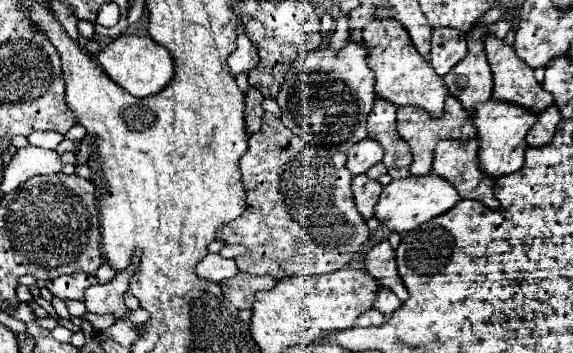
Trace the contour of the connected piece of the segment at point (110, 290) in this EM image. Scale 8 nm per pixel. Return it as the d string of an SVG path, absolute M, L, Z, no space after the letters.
M135 249L127 269L117 273L109 283L91 285L89 289L85 289L85 305L89 313L95 313L95 315L115 313L119 317L125 317L127 309L121 303L121 297L129 289L131 277L135 277L139 271L139 259L141 259L141 251Z

